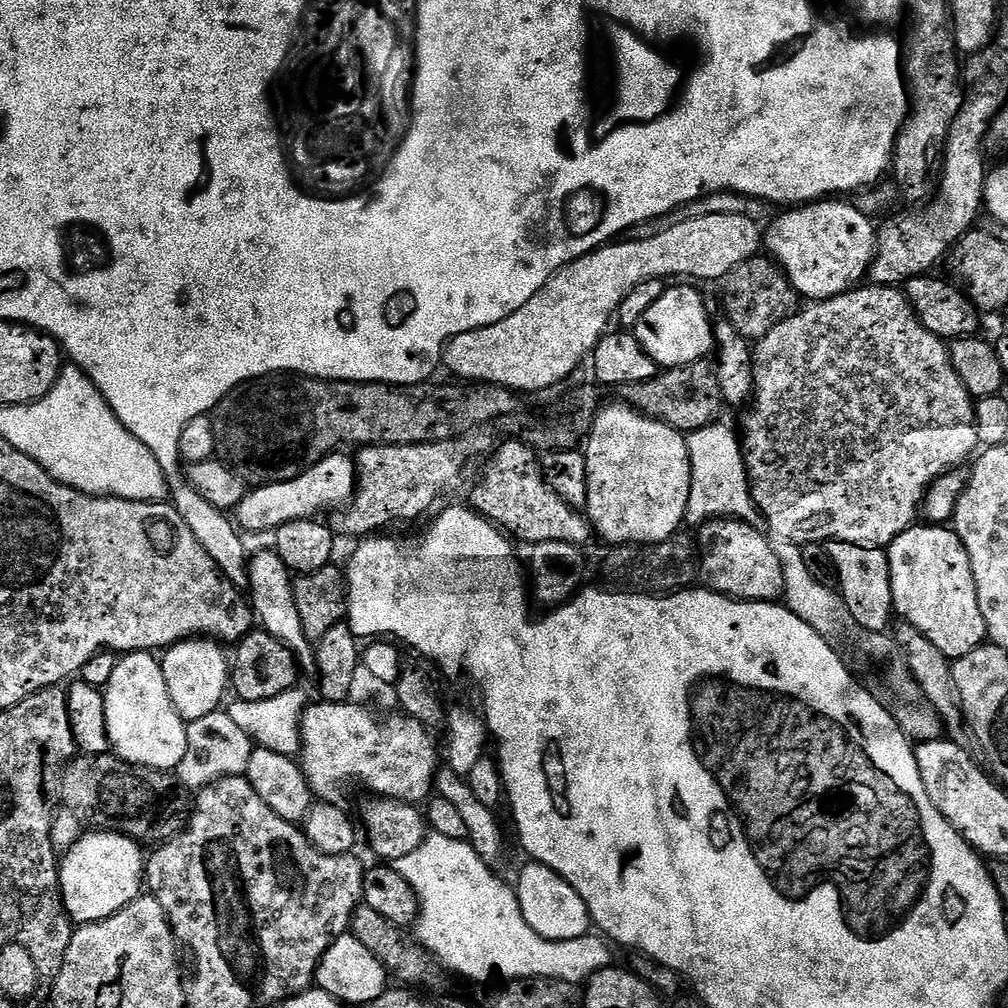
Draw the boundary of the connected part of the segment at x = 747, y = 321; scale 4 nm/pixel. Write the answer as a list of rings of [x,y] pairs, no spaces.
[[[764,254],[750,257],[722,281],[724,287],[723,315],[750,342],[758,342],[778,322],[792,316],[802,304],[802,297],[783,268],[775,260]]]

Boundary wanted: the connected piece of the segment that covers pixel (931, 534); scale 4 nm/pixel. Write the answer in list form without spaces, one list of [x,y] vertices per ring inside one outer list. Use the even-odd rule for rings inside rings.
[[[913,526],[906,529],[894,542],[887,545],[890,562],[890,586],[892,587],[892,607],[900,620],[910,622],[914,630],[922,630],[942,654],[955,662],[985,643],[988,627],[982,618],[982,606],[978,606],[978,590],[974,582],[974,570],[966,546],[958,538],[955,530],[948,526]]]

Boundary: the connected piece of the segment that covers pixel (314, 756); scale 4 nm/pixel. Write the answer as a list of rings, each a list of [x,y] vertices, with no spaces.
[[[327,702],[313,703],[304,713],[301,722],[301,738],[303,744],[300,747],[298,755],[298,763],[304,769],[306,778],[308,779],[308,786],[312,789],[312,795],[320,802],[340,802],[343,801],[344,791],[347,790],[351,784],[361,784],[366,791],[372,792],[373,797],[383,798],[385,800],[402,800],[406,804],[414,804],[417,806],[423,805],[425,801],[433,795],[434,785],[436,782],[436,774],[438,771],[438,763],[436,764],[436,744],[432,741],[433,733],[425,728],[423,724],[419,724],[417,720],[412,720],[410,717],[403,714],[395,714],[396,716],[388,716],[384,721],[380,721],[374,713],[368,708],[359,708],[353,702],[345,702],[343,704],[329,704]]]

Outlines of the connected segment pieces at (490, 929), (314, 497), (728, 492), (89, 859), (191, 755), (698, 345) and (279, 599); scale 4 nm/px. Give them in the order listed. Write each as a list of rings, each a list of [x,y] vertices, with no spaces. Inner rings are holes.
[[[429,834],[422,846],[414,850],[414,854],[395,860],[394,867],[398,874],[402,874],[402,878],[406,878],[406,882],[410,882],[410,886],[414,886],[420,899],[420,918],[414,925],[417,941],[451,975],[453,972],[476,984],[484,984],[497,976],[500,982],[565,980],[571,984],[583,985],[595,972],[601,972],[613,963],[612,956],[608,953],[609,941],[599,935],[589,934],[573,940],[547,940],[534,934],[526,918],[522,918],[522,906],[516,897],[515,887],[511,883],[503,884],[496,877],[497,873],[488,868],[482,858],[478,858],[467,840]]]
[[[337,450],[325,456],[310,470],[290,482],[252,488],[235,509],[234,516],[237,516],[235,519],[239,527],[244,532],[271,532],[288,522],[320,518],[323,512],[343,509],[356,494],[356,461],[351,455],[344,454]],[[288,508],[292,508],[292,512],[288,512]]]
[[[717,422],[702,430],[687,433],[686,439],[692,471],[687,523],[699,526],[708,523],[709,520],[727,518],[759,525],[762,517],[752,501],[752,488],[748,485],[741,437],[737,433],[735,436],[723,422]]]
[[[85,831],[85,836],[69,850],[63,853],[60,865],[60,897],[64,899],[64,911],[68,919],[77,925],[93,924],[110,918],[120,912],[128,903],[141,895],[142,885],[146,880],[146,856],[140,853],[141,845],[121,832]]]
[[[217,710],[211,712],[203,718],[189,721],[187,723],[187,750],[186,755],[181,763],[174,769],[175,775],[178,776],[180,783],[189,790],[199,790],[207,785],[213,784],[222,777],[241,776],[248,771],[249,760],[252,757],[254,747],[253,740],[233,722],[227,711]]]
[[[665,287],[662,298],[642,314],[636,323],[634,334],[638,342],[654,358],[661,369],[677,368],[695,360],[703,360],[714,348],[714,316],[708,313],[708,304],[700,292],[692,288]]]
[[[275,551],[257,552],[251,557],[248,569],[248,588],[253,613],[258,617],[259,623],[260,620],[264,623],[261,624],[263,631],[277,636],[283,644],[291,648],[296,653],[301,669],[311,669],[314,664],[314,648],[304,632],[302,618],[298,614],[294,576]]]

